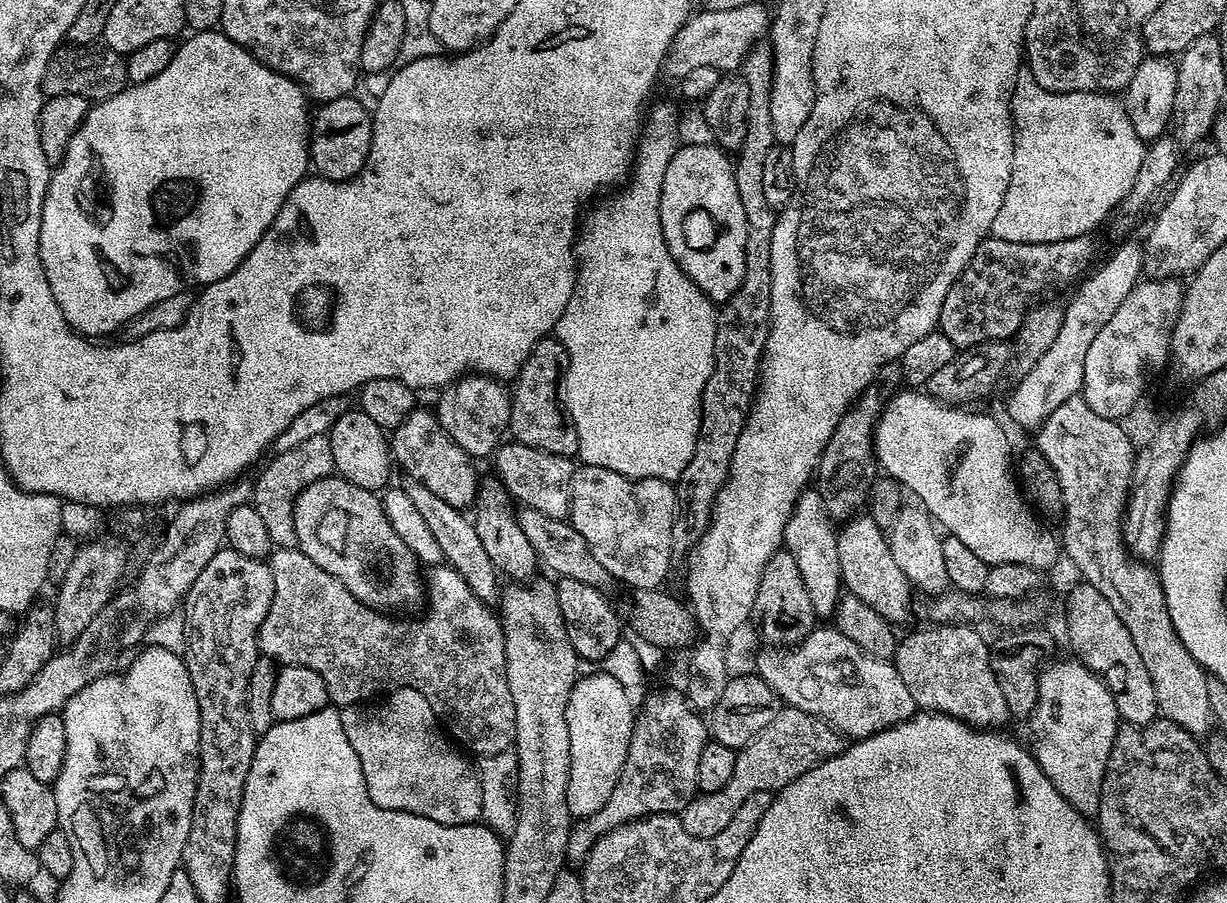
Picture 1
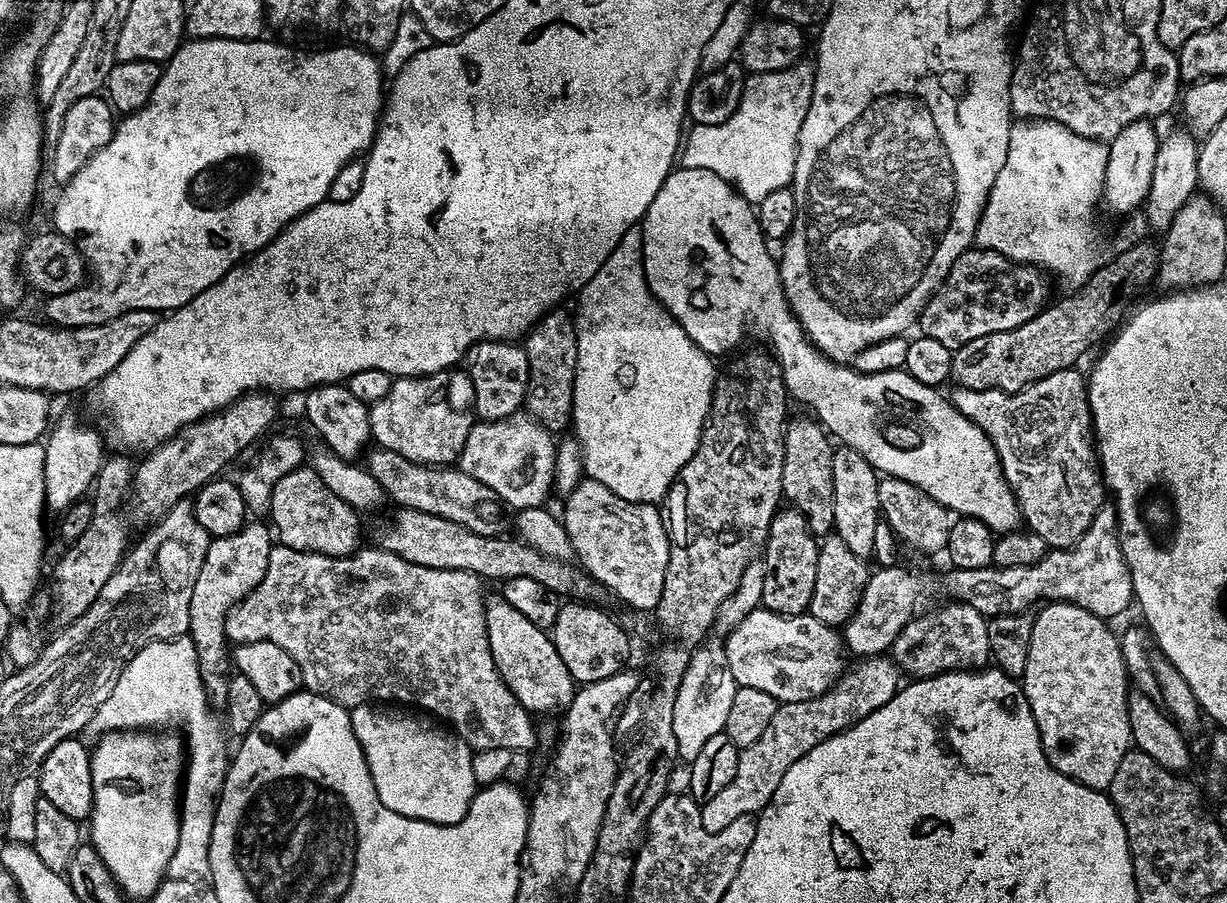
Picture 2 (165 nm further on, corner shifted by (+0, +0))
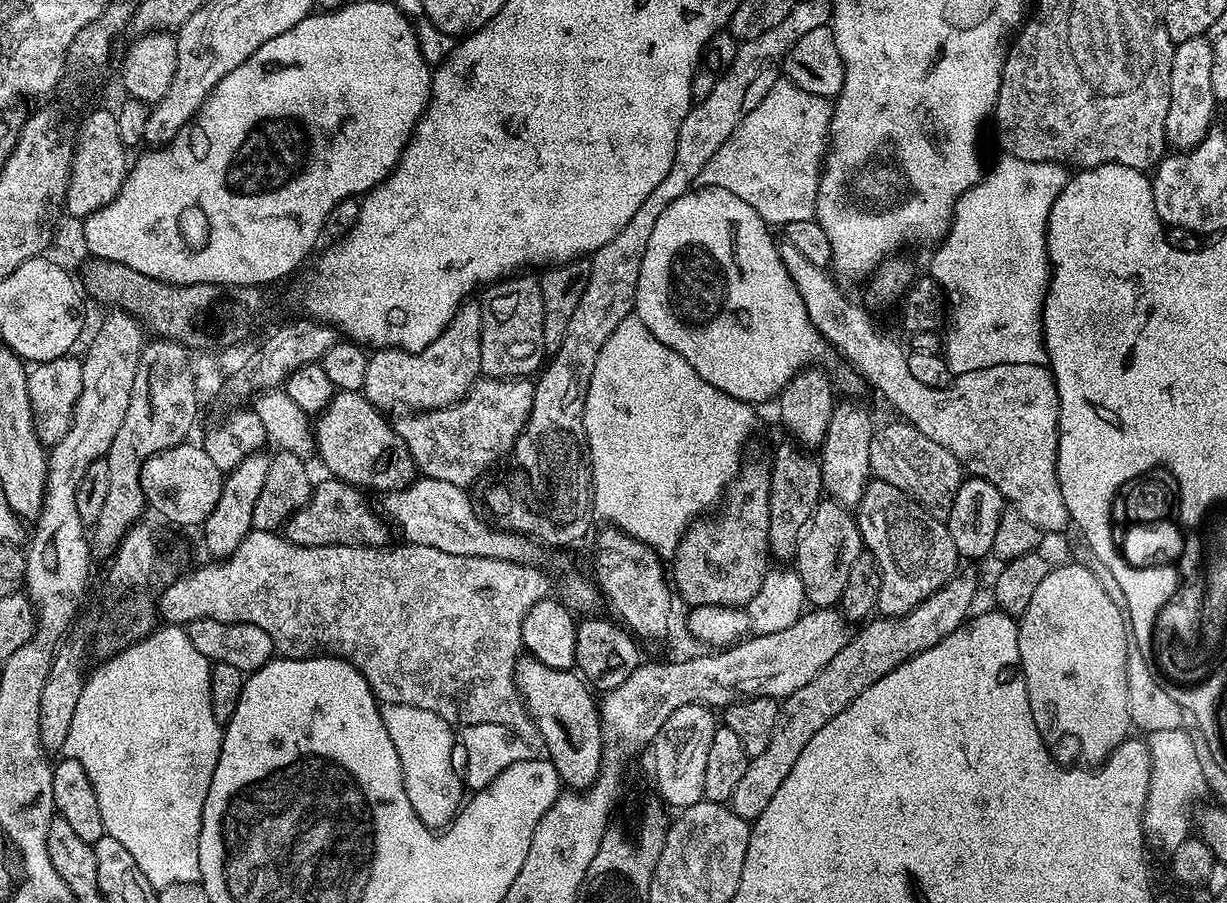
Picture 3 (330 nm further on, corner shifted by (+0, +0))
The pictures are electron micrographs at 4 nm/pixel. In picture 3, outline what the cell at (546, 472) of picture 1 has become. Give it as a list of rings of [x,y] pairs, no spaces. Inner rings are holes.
[[[480,378],[457,404],[452,404],[448,408],[432,408],[428,412],[400,414],[404,416],[394,420],[394,427],[406,450],[410,450],[417,469],[427,479],[469,486],[468,484],[474,483],[491,464],[498,463],[503,456],[505,459],[511,453],[516,439],[524,431],[526,422],[530,418],[535,389],[535,383],[528,378],[510,380]]]

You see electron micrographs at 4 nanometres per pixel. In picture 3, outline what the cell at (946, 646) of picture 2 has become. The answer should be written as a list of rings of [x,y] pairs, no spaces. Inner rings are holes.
[[[877,478],[869,479],[866,490],[862,494],[860,503],[856,505],[854,509],[854,515],[856,517],[856,525],[860,528],[860,543],[866,549],[868,553],[874,558],[874,562],[878,566],[880,571],[880,589],[878,590],[878,598],[876,599],[876,607],[881,617],[885,616],[905,616],[910,610],[914,610],[914,606],[918,606],[924,601],[930,594],[934,594],[938,589],[943,586],[951,576],[957,571],[956,563],[958,563],[958,557],[956,554],[956,547],[954,546],[954,538],[950,538],[950,530],[947,523],[943,519],[940,520],[933,514],[927,507],[920,503],[917,499],[913,499],[907,493],[896,488],[896,486],[888,485],[886,481],[879,480]]]

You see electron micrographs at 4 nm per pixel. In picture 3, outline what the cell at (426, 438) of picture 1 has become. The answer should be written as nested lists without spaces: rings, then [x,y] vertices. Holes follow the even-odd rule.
[[[465,302],[454,314],[448,328],[426,350],[421,352],[404,352],[400,348],[382,348],[373,351],[368,357],[366,366],[366,382],[362,389],[364,396],[373,406],[381,410],[389,410],[395,404],[401,404],[404,410],[428,412],[432,408],[448,408],[457,404],[472,389],[480,371],[480,331],[482,330],[482,314],[476,302]]]

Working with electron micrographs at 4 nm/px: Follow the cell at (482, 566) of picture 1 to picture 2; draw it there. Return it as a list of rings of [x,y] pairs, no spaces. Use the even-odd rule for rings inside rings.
[[[489,595],[484,601],[486,610],[486,638],[490,638],[490,654],[498,674],[506,686],[518,698],[518,702],[530,714],[556,712],[567,708],[572,700],[574,681],[566,662],[558,658],[551,635],[545,629],[534,626],[519,610],[514,610],[503,595]]]

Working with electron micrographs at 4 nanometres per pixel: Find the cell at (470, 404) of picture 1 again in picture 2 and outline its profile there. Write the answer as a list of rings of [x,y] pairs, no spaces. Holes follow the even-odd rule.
[[[483,340],[469,348],[466,357],[468,376],[472,379],[472,400],[476,403],[475,415],[480,420],[501,420],[524,408],[524,396],[528,392],[528,359],[523,347],[511,340]]]

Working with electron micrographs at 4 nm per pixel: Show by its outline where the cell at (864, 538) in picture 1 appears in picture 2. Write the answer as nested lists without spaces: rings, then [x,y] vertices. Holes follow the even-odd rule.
[[[837,447],[832,454],[832,477],[834,478],[834,532],[854,550],[854,554],[871,557],[874,550],[874,529],[882,519],[878,502],[878,486],[881,477],[875,468],[858,454],[858,450]]]

